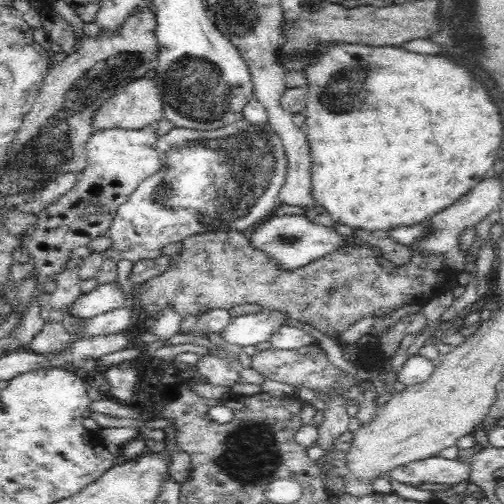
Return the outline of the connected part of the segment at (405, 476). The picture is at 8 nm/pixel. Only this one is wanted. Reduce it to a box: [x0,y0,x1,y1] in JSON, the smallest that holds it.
[389,454,471,486]

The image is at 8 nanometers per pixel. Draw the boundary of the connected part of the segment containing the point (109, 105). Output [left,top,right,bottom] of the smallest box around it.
[90,77,164,131]

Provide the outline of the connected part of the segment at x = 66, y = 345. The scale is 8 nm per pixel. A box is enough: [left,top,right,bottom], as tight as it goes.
[26,322,72,355]

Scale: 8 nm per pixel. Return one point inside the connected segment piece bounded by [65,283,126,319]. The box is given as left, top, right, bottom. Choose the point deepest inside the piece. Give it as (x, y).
(107, 297)

